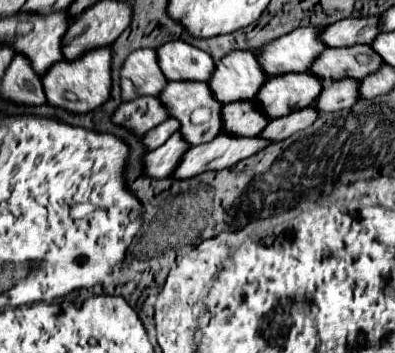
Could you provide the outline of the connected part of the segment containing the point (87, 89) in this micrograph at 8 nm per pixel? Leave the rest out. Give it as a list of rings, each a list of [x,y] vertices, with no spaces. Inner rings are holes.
[[[100,47],[84,53],[80,59],[68,63],[60,61],[58,65],[52,65],[48,73],[42,77],[42,87],[46,93],[46,101],[52,107],[60,107],[64,111],[82,115],[88,111],[94,111],[110,97],[110,47]]]

